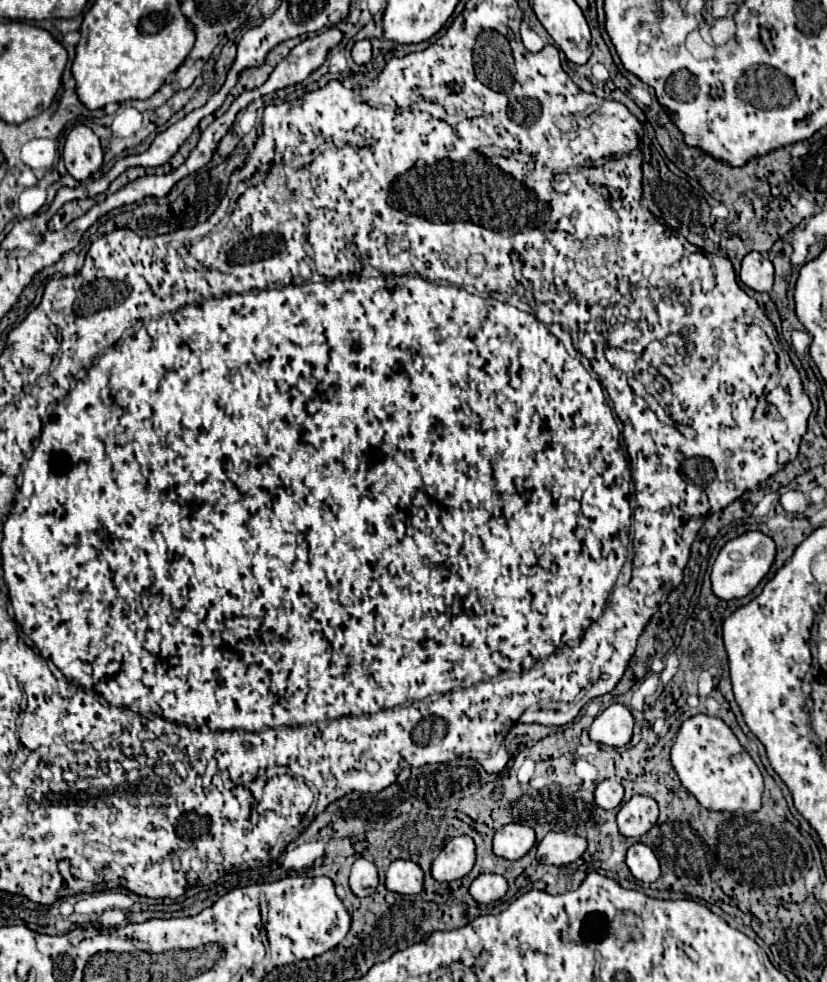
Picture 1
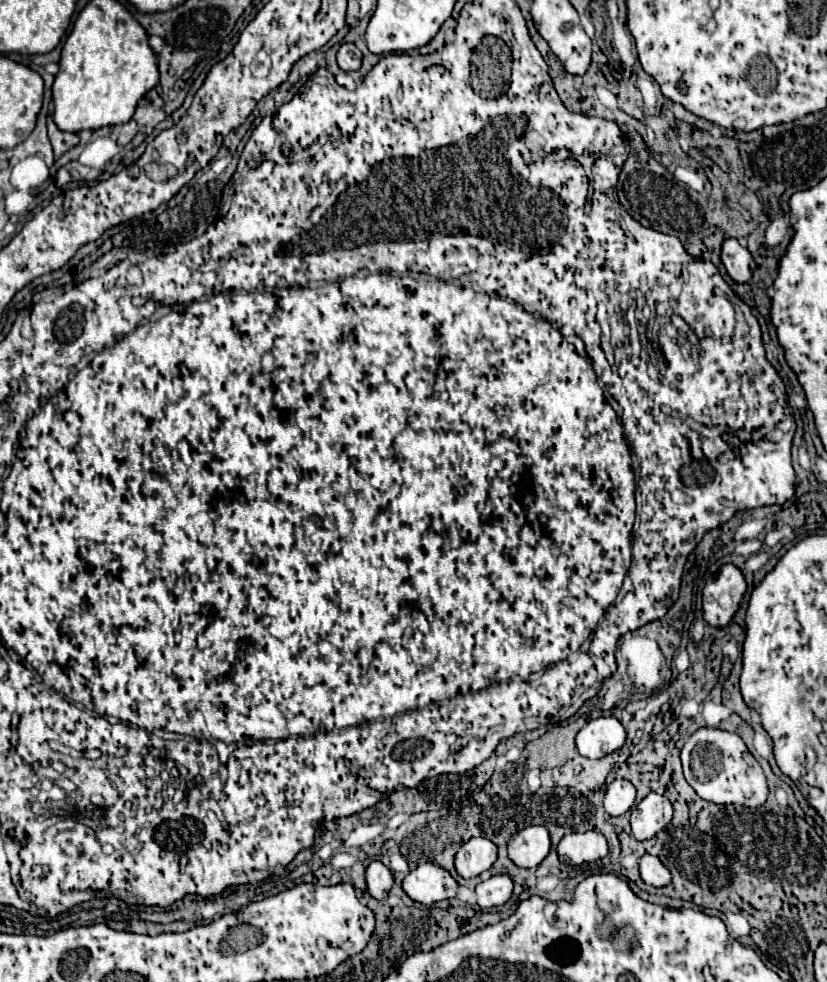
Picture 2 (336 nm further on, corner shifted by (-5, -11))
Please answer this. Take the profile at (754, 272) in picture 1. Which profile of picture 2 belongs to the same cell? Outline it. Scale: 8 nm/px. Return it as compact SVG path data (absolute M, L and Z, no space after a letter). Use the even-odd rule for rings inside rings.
M726 239L722 245L722 263L736 283L748 283L756 269L750 251L738 239Z

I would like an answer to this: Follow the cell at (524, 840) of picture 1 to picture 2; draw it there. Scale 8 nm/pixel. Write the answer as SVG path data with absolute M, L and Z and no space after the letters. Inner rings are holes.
M526 827L508 841L508 857L518 867L538 867L550 851L550 835L546 827Z

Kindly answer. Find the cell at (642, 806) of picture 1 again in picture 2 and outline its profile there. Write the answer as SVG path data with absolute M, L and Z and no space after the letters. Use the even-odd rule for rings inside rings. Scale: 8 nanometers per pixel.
M648 793L636 809L632 809L630 825L632 825L632 835L638 841L652 839L658 831L662 831L672 819L672 805L666 797L658 793Z

